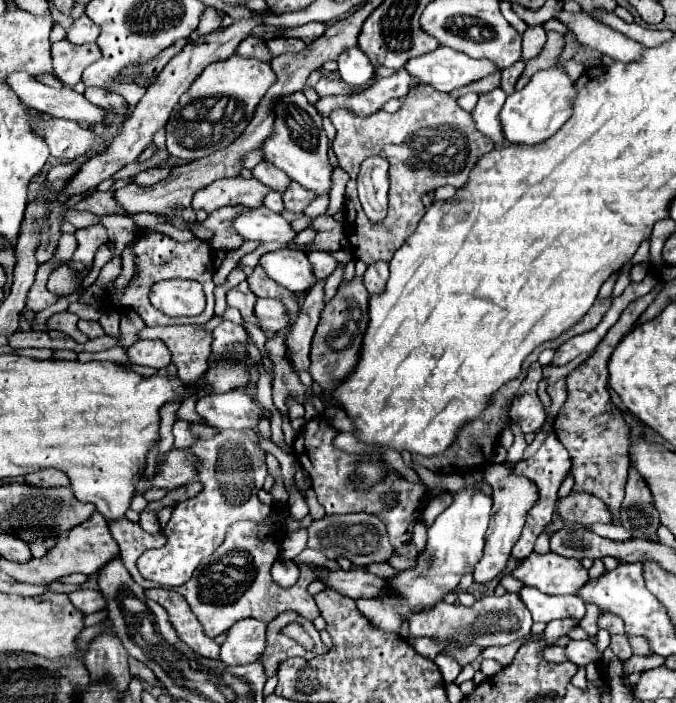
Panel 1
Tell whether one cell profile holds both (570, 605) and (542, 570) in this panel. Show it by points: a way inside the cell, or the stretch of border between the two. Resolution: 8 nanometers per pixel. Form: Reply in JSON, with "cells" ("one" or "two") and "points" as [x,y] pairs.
{"cells":"two","points":[[523,586],[535,587],[536,589],[538,589],[539,592],[545,593],[546,595],[566,596],[576,594]]}

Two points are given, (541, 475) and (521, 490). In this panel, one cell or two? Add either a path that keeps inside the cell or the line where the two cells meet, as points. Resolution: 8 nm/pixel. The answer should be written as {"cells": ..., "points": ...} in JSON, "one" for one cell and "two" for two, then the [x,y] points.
{"cells":"two","points":[[515,545],[520,538],[528,511],[538,500],[538,488],[535,488],[535,483],[526,479],[526,477],[514,475],[513,466]]}

